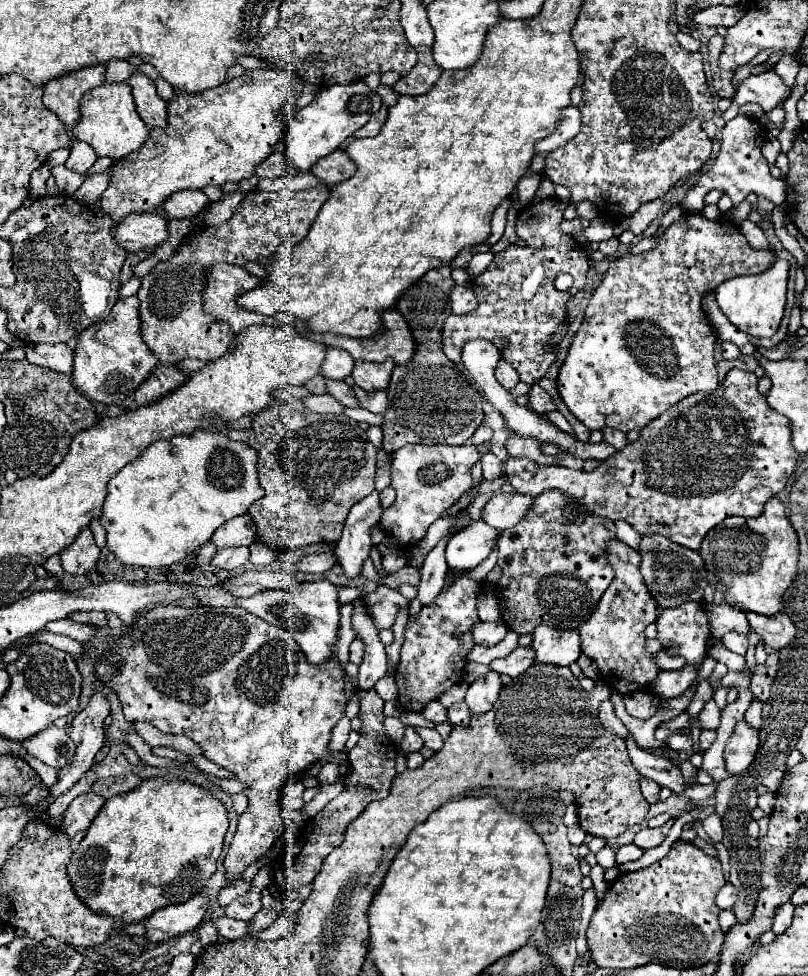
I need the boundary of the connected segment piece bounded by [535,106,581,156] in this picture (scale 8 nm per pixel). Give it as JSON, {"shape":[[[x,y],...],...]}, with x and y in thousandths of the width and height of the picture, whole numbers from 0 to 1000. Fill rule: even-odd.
{"shape":[[[714,109],[697,111],[687,135],[662,148],[662,158],[665,160],[677,160],[682,154],[687,154],[689,150],[697,150],[702,143],[707,143],[717,135],[717,131],[719,131],[717,111]]]}

